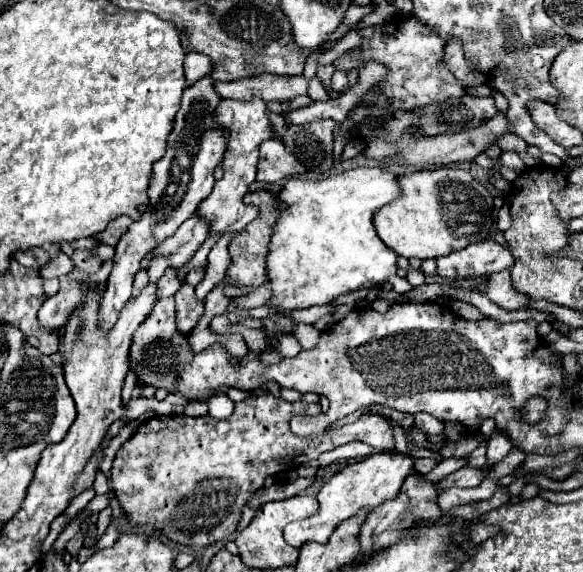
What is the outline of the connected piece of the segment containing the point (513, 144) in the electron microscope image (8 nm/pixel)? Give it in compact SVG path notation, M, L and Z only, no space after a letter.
M507 133L503 135L497 142L502 151L515 151L521 156L527 168L537 163L537 160L528 155L528 144L517 135Z

